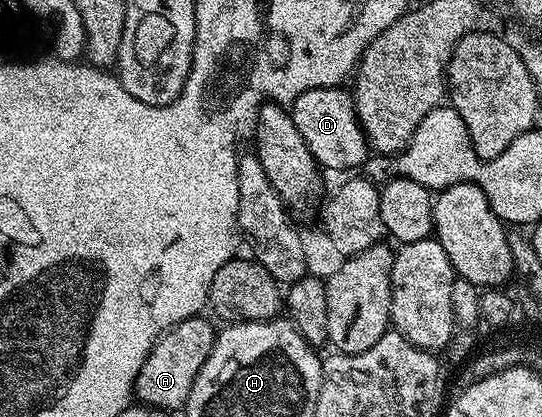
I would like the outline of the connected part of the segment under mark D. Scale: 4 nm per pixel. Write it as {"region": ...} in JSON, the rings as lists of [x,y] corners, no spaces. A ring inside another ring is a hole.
{"region":[[[341,86],[336,87],[314,87],[311,91],[306,91],[300,97],[296,97],[292,104],[292,114],[296,121],[296,129],[300,129],[300,137],[304,137],[304,141],[308,145],[308,149],[312,153],[312,157],[318,162],[319,168],[325,169],[326,167],[330,171],[346,171],[342,173],[350,173],[353,167],[361,168],[365,164],[368,156],[371,154],[372,148],[367,140],[365,131],[362,130],[360,124],[358,124],[358,114],[354,111],[354,96],[349,90],[343,89]]]}

